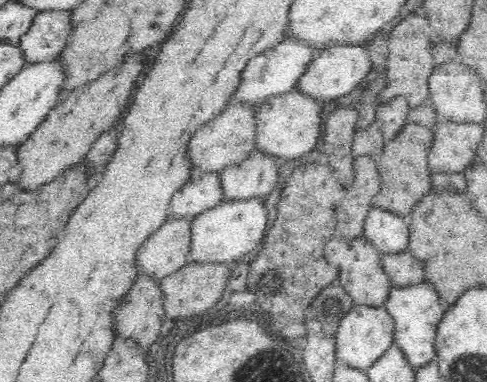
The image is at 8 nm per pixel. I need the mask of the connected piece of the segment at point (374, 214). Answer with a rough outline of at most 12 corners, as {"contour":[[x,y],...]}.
{"contour":[[372,206],[364,236],[382,254],[407,250],[403,217]]}

